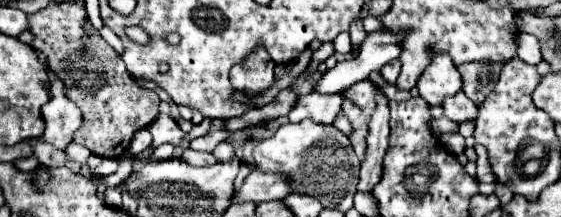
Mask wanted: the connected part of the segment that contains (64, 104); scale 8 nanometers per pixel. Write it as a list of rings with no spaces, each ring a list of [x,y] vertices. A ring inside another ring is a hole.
[[[46,65],[46,75],[48,75],[50,101],[42,107],[42,115],[46,121],[46,131],[42,139],[54,145],[56,149],[64,149],[72,141],[74,131],[82,125],[82,113],[66,97],[62,79],[48,65]]]

